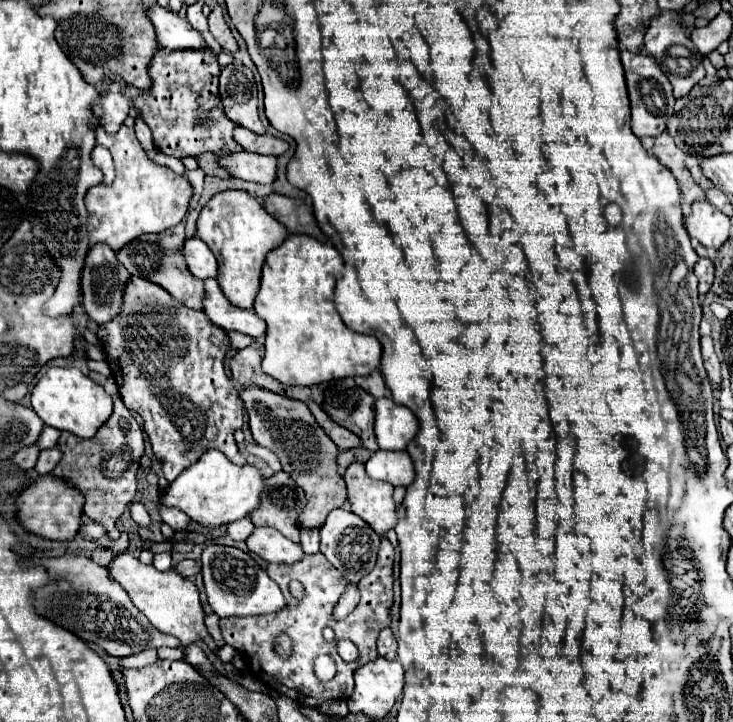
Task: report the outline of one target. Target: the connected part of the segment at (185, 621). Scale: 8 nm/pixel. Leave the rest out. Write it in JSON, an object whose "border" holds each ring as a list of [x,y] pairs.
{"border":[[[119,553],[109,565],[107,565],[109,577],[113,581],[117,581],[131,597],[131,601],[135,603],[135,607],[145,613],[145,617],[161,631],[161,633],[169,633],[175,635],[183,645],[189,643],[203,643],[209,649],[217,649],[215,641],[211,639],[211,635],[207,633],[207,627],[203,623],[205,613],[199,601],[199,591],[197,587],[181,577],[179,573],[175,573],[173,569],[169,571],[157,571],[153,565],[143,565],[137,557],[133,557],[131,553]]]}

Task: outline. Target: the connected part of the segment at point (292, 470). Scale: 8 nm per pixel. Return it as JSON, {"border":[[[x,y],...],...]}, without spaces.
{"border":[[[243,387],[241,399],[245,403],[251,433],[257,445],[271,449],[281,461],[283,471],[295,479],[295,483],[305,491],[307,505],[297,519],[299,529],[319,529],[323,527],[329,511],[343,507],[347,501],[345,481],[337,471],[337,445],[327,437],[327,433],[317,425],[309,407],[303,401],[289,399],[279,393],[271,393],[259,387]]]}

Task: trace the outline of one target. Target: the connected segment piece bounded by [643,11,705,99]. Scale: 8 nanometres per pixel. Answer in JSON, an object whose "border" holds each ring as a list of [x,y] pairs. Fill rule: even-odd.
{"border":[[[663,11],[657,19],[653,19],[647,33],[645,33],[645,49],[643,49],[645,55],[649,55],[649,57],[653,57],[657,61],[659,69],[671,81],[673,95],[677,99],[685,97],[705,77],[705,69],[701,65],[703,55],[693,47],[693,43],[685,35],[685,29],[683,29],[679,19],[681,17],[677,13],[671,13],[671,11]],[[675,47],[679,47],[679,49],[675,49]]]}

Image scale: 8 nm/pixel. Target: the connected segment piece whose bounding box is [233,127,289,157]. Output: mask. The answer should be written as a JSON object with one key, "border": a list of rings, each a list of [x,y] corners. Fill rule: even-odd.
{"border":[[[237,127],[233,131],[233,139],[251,153],[261,153],[261,155],[283,155],[289,149],[289,143],[283,139],[277,139],[273,135],[257,135],[245,127]]]}

